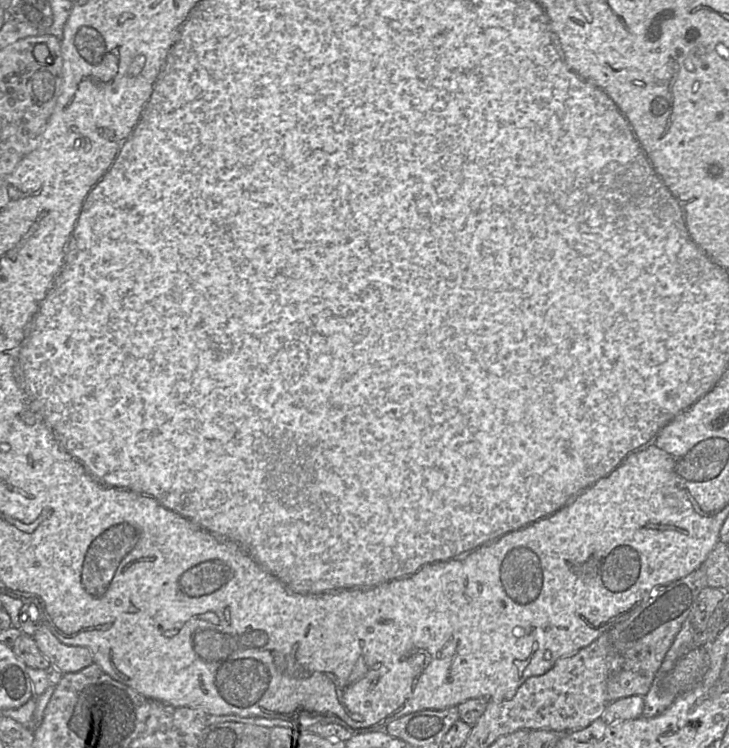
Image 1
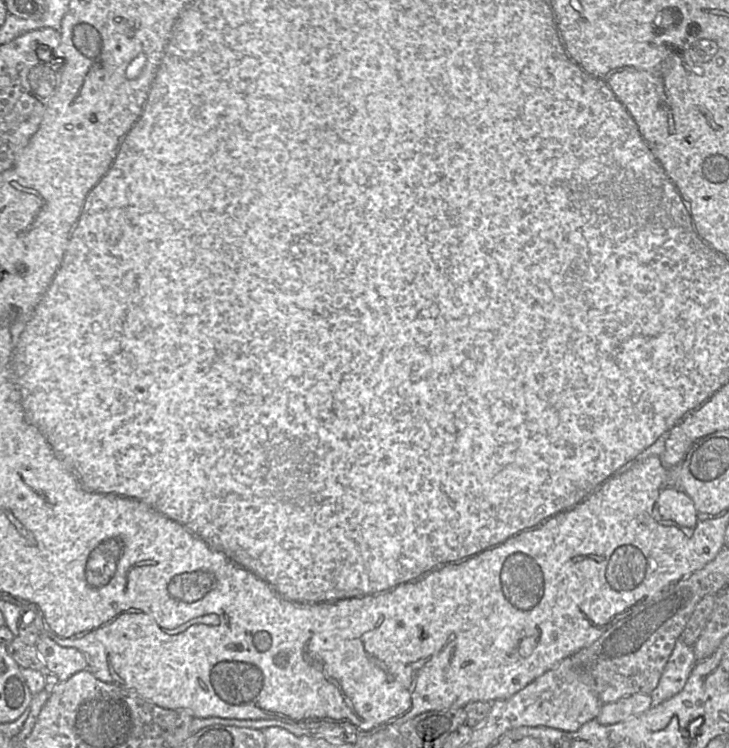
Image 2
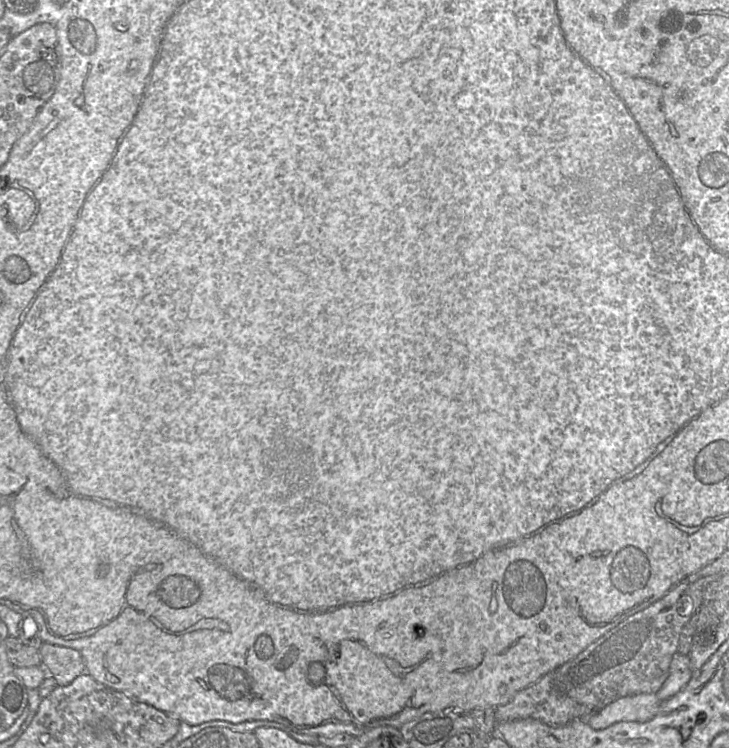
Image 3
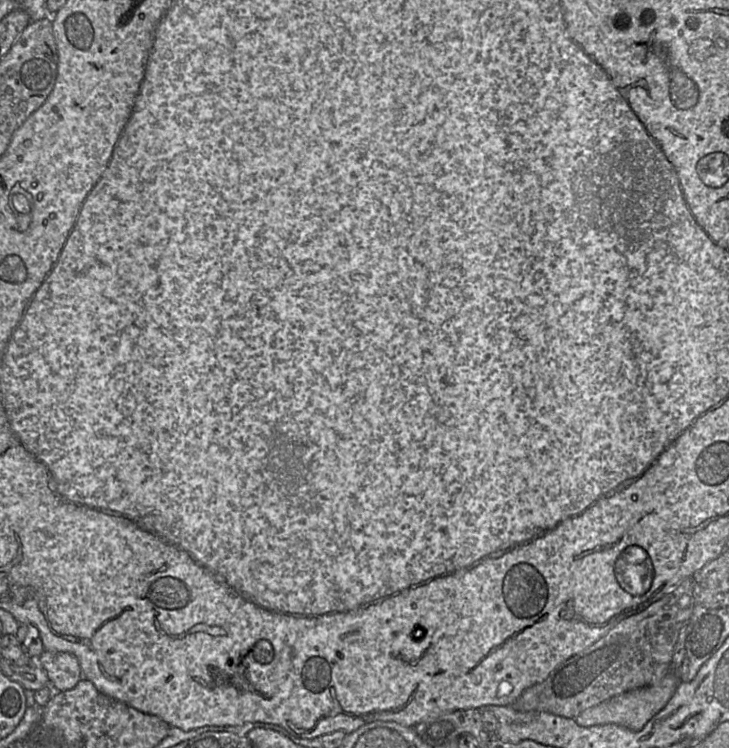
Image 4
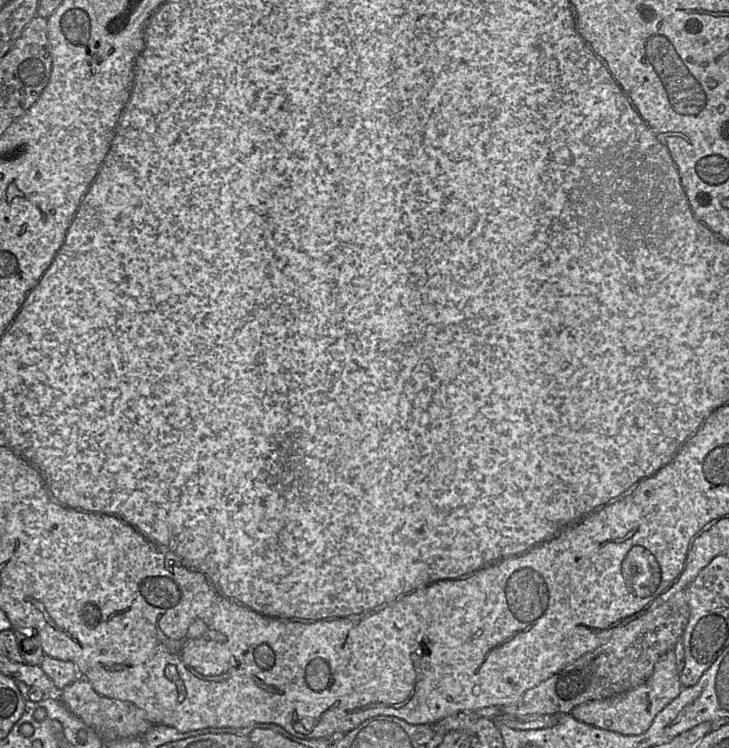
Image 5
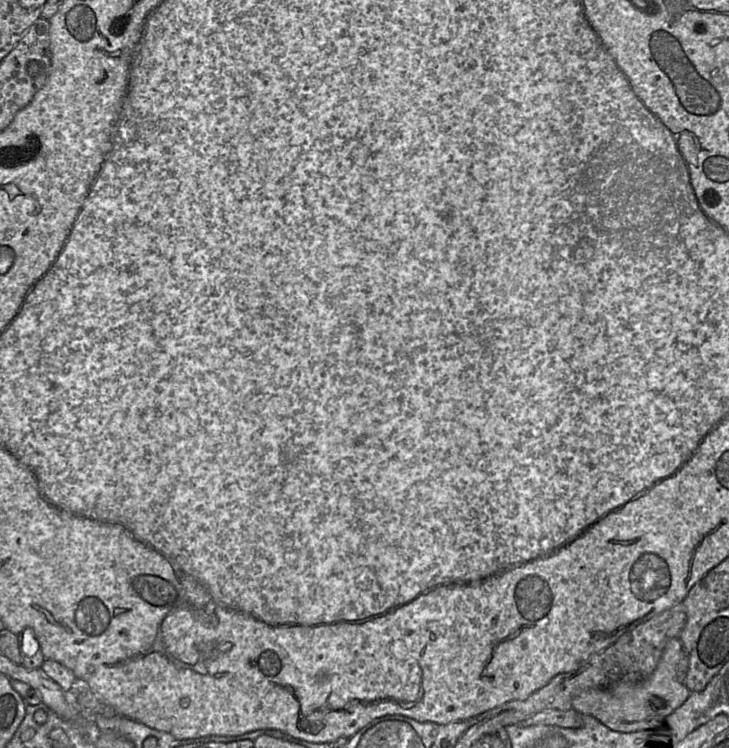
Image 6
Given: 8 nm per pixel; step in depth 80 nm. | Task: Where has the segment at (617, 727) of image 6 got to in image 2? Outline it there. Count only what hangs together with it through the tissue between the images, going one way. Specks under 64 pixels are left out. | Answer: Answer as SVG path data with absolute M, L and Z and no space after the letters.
M633 694L617 701L603 704L596 717L602 725L615 724L638 716L652 708L652 698L648 694Z

